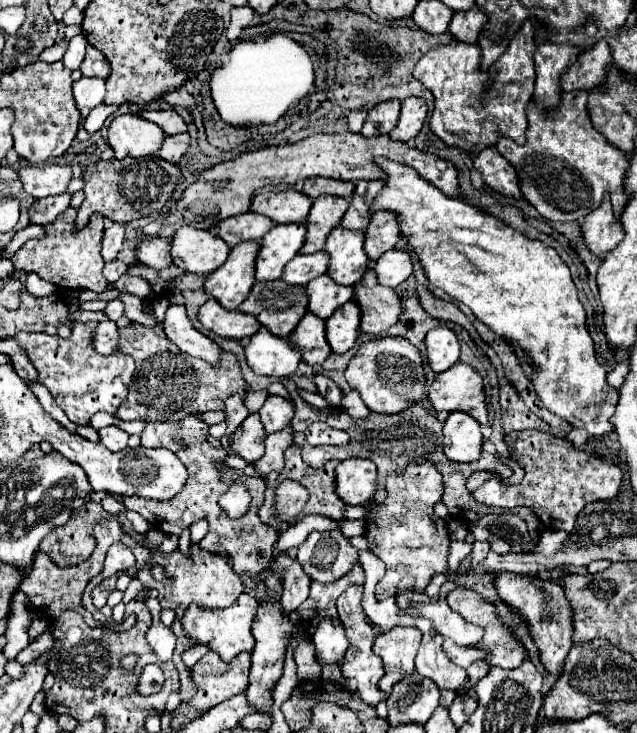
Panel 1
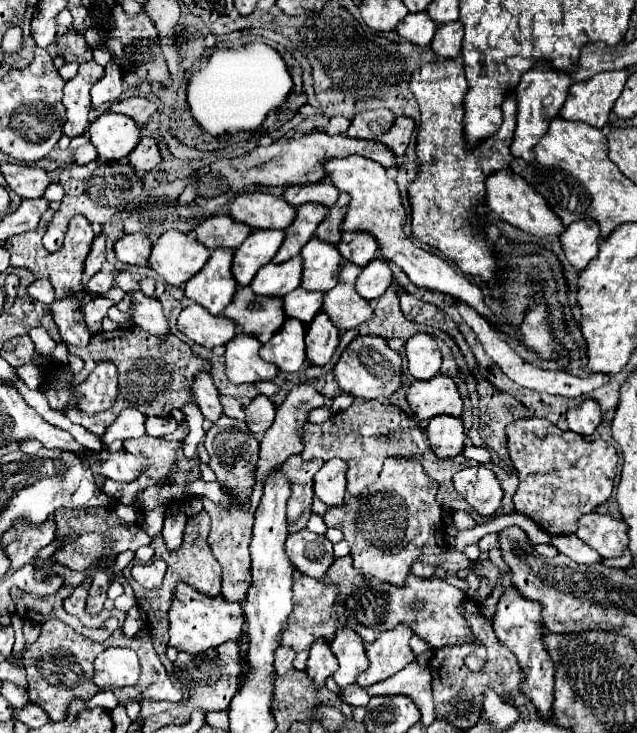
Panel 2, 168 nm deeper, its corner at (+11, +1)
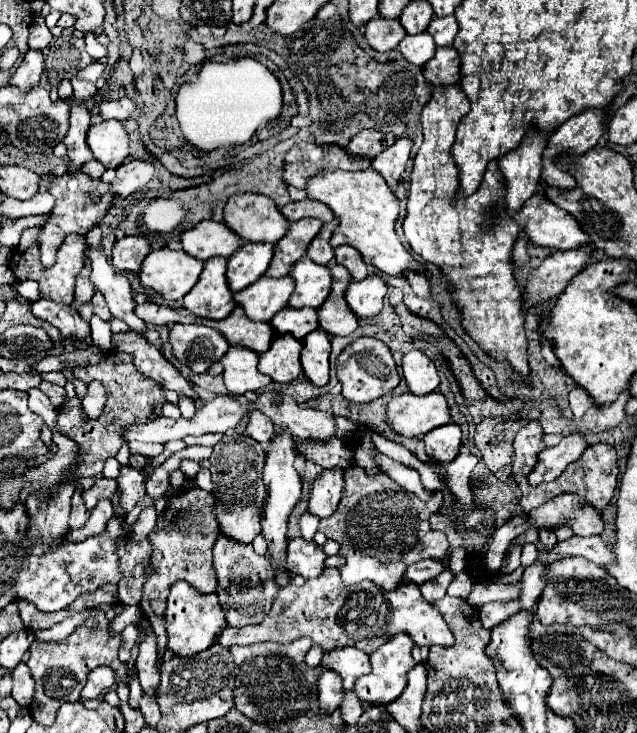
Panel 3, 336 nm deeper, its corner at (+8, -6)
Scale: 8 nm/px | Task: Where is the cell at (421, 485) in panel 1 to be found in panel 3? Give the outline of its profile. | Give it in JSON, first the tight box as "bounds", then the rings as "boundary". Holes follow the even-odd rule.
{"bounds":[319,468,445,590],"boundary":[[[347,468],[345,470],[345,490],[343,490],[343,500],[339,502],[339,508],[335,510],[333,516],[321,520],[319,524],[319,532],[323,532],[329,540],[337,540],[341,544],[341,554],[347,558],[345,566],[341,568],[341,578],[343,578],[343,584],[345,586],[353,586],[353,584],[359,584],[363,580],[369,580],[373,584],[377,584],[379,588],[383,590],[393,590],[401,584],[403,580],[403,574],[407,570],[407,566],[411,562],[415,562],[417,558],[421,558],[421,552],[427,548],[429,550],[429,544],[423,542],[423,540],[445,540],[445,538],[439,538],[439,534],[443,532],[437,532],[433,528],[429,528],[429,516],[439,510],[441,506],[441,500],[443,500],[443,492],[437,490],[429,502],[423,502],[419,500],[415,494],[409,494],[405,492],[403,488],[399,488],[399,484],[395,484],[389,476],[381,474],[381,476],[367,476],[361,468]]]}

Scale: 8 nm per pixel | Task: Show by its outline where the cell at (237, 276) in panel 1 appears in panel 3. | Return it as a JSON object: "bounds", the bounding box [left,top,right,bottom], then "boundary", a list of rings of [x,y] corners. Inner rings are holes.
{"bounds":[183,256,235,320],"boundary":[[[219,256],[215,260],[207,260],[199,282],[183,298],[183,308],[191,310],[199,318],[211,318],[211,320],[227,318],[235,308],[235,298],[227,284],[225,270],[227,270],[227,258]]]}

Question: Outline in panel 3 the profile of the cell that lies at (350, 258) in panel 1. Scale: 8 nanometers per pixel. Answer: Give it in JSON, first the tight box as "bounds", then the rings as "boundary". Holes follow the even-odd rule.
{"bounds":[289,256,331,308],"boundary":[[[303,256],[291,270],[291,276],[295,278],[295,292],[291,294],[289,306],[293,308],[319,308],[329,292],[331,292],[331,270],[329,266],[315,264],[311,258]]]}

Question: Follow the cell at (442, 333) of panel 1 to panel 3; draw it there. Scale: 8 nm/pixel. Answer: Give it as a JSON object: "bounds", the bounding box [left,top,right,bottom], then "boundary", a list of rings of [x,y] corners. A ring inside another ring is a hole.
{"bounds":[403,350,439,396],"boundary":[[[411,350],[403,356],[403,378],[407,380],[407,386],[409,386],[409,392],[411,394],[417,394],[417,396],[425,396],[429,392],[433,392],[437,386],[439,386],[439,374],[437,374],[437,368],[435,364],[421,352],[421,350]]]}

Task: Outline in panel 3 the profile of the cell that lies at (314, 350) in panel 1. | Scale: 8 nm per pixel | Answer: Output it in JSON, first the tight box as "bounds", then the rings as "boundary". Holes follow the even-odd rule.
{"bounds":[259,334,303,384],"boundary":[[[291,334],[277,336],[271,348],[259,354],[259,370],[281,384],[297,380],[297,376],[303,372],[299,360],[301,348],[303,346],[295,336]]]}

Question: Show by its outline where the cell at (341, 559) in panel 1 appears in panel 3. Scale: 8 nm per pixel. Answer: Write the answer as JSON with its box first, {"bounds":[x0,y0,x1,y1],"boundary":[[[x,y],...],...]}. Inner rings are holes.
{"bounds":[285,538,327,578],"boundary":[[[293,538],[289,540],[289,546],[287,546],[285,568],[291,574],[299,574],[303,578],[317,578],[325,570],[325,558],[327,554],[315,542]]]}

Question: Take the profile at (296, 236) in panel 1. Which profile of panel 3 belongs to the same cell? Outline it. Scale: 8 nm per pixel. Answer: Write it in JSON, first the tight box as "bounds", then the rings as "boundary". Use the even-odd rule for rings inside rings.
{"bounds":[227,242,273,292],"boundary":[[[245,242],[227,264],[227,280],[233,292],[239,292],[257,282],[269,268],[273,258],[273,244]]]}

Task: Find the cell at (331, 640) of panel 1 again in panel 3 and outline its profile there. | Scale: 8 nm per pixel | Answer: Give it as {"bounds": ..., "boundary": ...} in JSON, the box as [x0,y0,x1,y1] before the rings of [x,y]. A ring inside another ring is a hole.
{"bounds":[317,668,345,714],"boundary":[[[323,668],[317,680],[317,696],[319,696],[319,708],[325,714],[331,714],[335,708],[339,708],[345,692],[341,684],[341,676],[335,670]]]}

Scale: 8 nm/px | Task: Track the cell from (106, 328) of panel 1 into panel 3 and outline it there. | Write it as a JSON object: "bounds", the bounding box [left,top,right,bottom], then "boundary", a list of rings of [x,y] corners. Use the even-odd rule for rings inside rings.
{"bounds":[31,298,91,340],"boundary":[[[39,298],[37,302],[31,302],[31,310],[37,318],[47,320],[51,326],[55,326],[63,338],[71,340],[89,340],[91,328],[89,322],[85,322],[79,312],[71,306],[59,306],[47,298]]]}

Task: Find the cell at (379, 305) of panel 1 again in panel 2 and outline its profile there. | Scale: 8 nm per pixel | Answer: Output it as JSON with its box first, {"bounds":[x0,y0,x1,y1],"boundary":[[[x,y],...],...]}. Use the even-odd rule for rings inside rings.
{"bounds":[320,263,372,331],"boundary":[[[342,263],[338,285],[324,295],[324,305],[320,311],[326,313],[340,331],[354,329],[372,317],[370,303],[360,299],[360,295],[356,295],[354,291],[354,283],[360,273],[360,267],[352,263]]]}

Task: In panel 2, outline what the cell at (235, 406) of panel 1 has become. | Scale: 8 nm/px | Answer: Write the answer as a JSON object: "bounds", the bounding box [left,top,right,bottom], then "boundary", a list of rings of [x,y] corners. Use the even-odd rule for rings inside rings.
{"bounds":[192,373,222,423],"boundary":[[[198,373],[194,377],[192,397],[194,397],[198,409],[202,411],[202,415],[206,419],[210,419],[214,423],[214,421],[218,421],[222,417],[222,405],[220,405],[218,391],[216,391],[216,387],[212,383],[210,373]]]}

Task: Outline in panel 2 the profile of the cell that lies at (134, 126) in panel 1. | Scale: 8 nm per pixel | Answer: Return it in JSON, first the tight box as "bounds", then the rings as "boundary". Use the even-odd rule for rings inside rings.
{"bounds":[88,111,140,161],"boundary":[[[106,111],[88,127],[90,143],[98,151],[98,161],[118,161],[140,141],[140,127],[130,117]]]}

